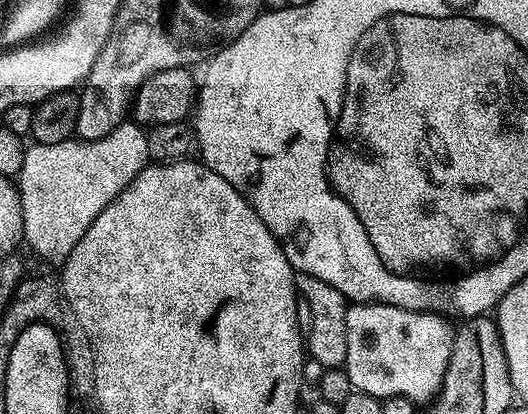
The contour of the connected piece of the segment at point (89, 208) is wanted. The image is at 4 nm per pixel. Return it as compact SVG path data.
M135 121L119 123L106 137L98 141L85 143L70 138L65 143L58 145L42 145L33 142L25 150L22 169L18 176L18 190L20 193L20 204L22 205L22 221L24 222L23 242L32 246L31 254L44 259L51 265L63 265L66 257L70 257L70 249L82 241L86 229L110 201L134 181L134 177L149 162L148 136L145 128Z

